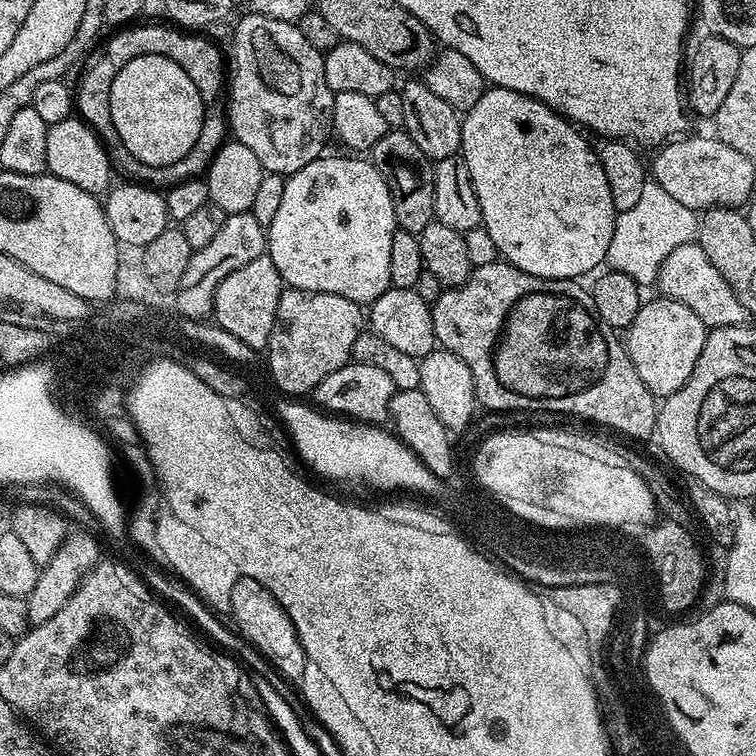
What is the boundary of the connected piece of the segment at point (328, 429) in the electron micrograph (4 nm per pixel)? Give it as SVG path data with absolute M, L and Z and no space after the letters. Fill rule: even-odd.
M285 400L279 408L277 415L281 423L289 428L294 444L303 460L320 475L334 480L358 480L380 490L406 490L416 492L424 496L443 495L445 484L434 474L429 467L420 461L417 456L409 450L399 437L393 433L386 432L387 429L365 425L342 418L337 418L327 413L318 411L315 407L308 407L300 400Z

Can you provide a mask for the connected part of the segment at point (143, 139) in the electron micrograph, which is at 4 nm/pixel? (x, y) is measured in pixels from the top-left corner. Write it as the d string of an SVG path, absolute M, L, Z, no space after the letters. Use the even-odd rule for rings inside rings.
M142 54L130 58L130 62L118 70L110 86L110 118L114 118L114 130L118 130L122 146L126 146L126 150L130 150L138 162L146 162L146 166L170 166L185 158L198 141L205 111L206 101L198 94L194 82L190 82L190 74L186 74L178 62L162 58L162 54Z

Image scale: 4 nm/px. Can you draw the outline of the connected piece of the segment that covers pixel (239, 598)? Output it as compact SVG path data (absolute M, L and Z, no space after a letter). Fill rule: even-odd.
M242 576L242 582L236 586L234 590L234 612L235 616L232 617L233 625L237 633L252 647L258 648L258 653L263 659L267 660L277 673L289 682L301 681L305 673L305 652L304 647L301 645L301 640L297 636L297 630L291 618L286 614L284 607L278 602L270 590L266 586L262 586L257 579L250 578L249 576Z

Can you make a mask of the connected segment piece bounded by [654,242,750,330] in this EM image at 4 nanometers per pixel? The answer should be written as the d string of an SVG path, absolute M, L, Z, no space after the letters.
M691 242L678 246L661 264L660 272L657 274L655 287L660 287L661 297L682 302L682 306L690 306L698 318L702 318L705 328L729 328L739 324L749 323L750 317L746 306L734 294L732 287L724 281L722 274L706 258L706 250L698 242Z

